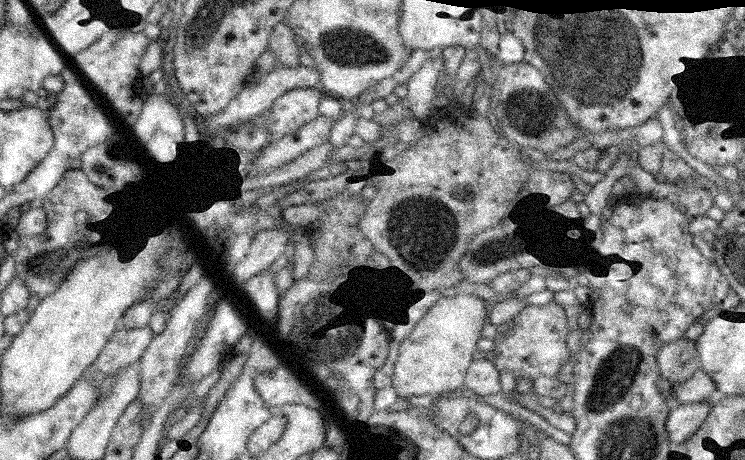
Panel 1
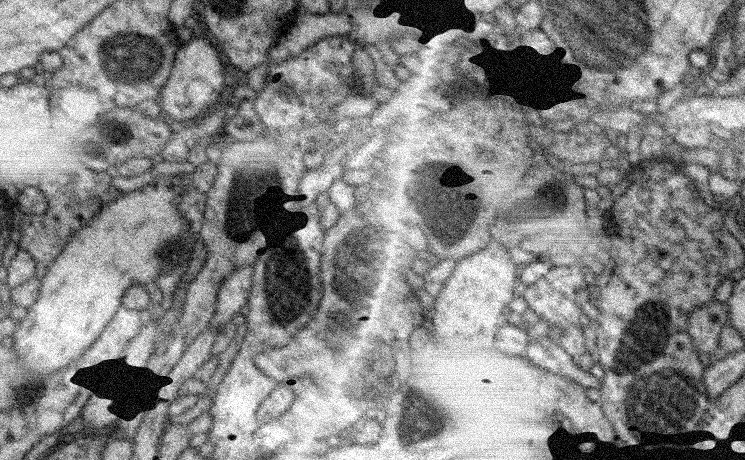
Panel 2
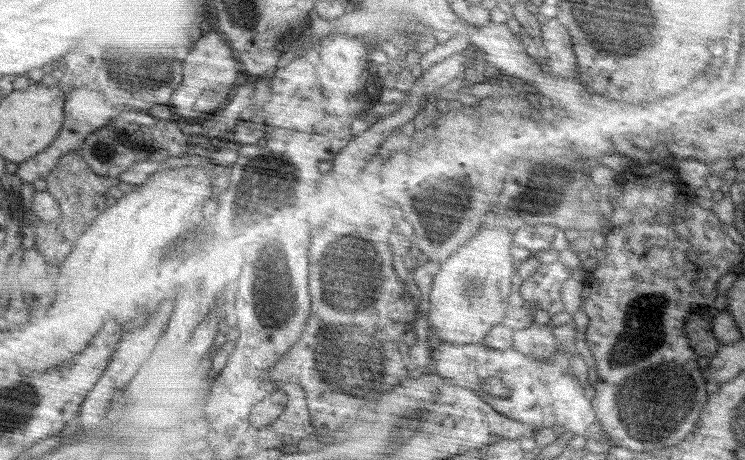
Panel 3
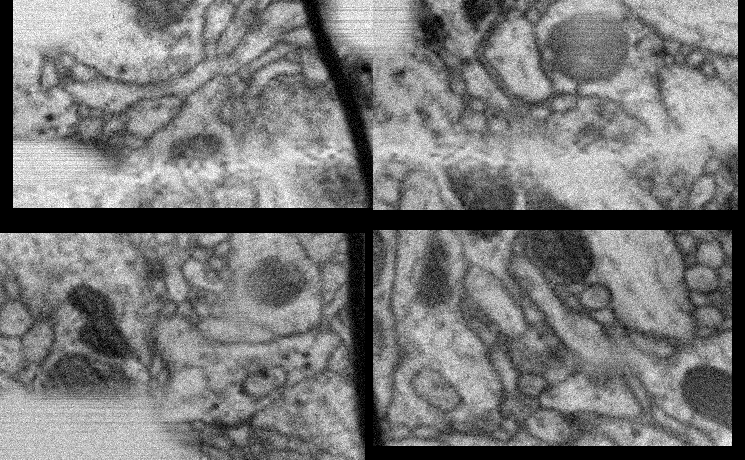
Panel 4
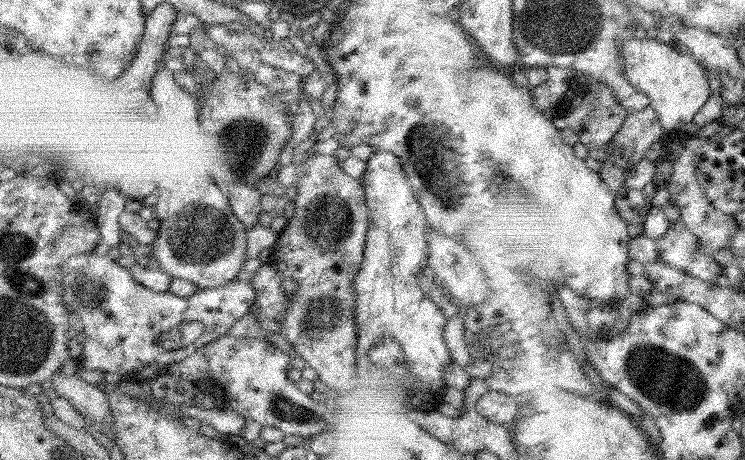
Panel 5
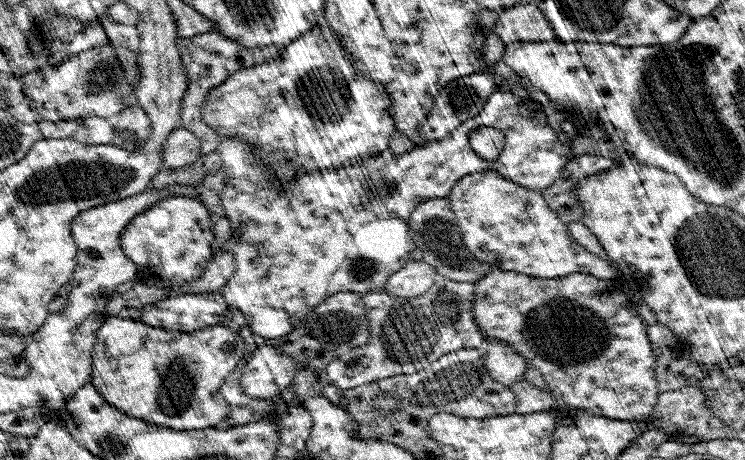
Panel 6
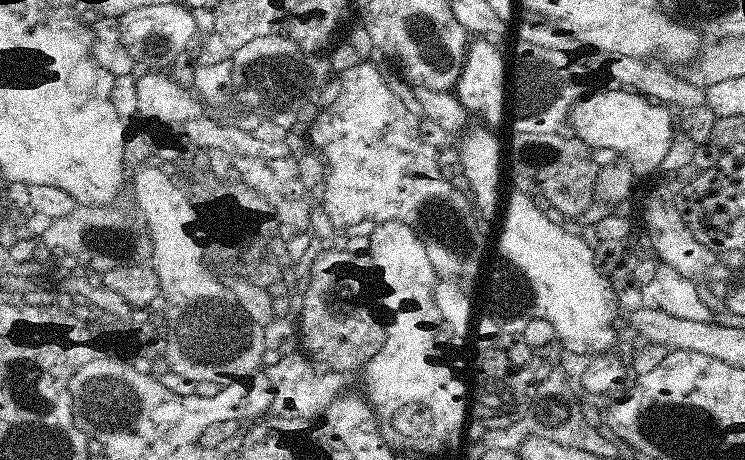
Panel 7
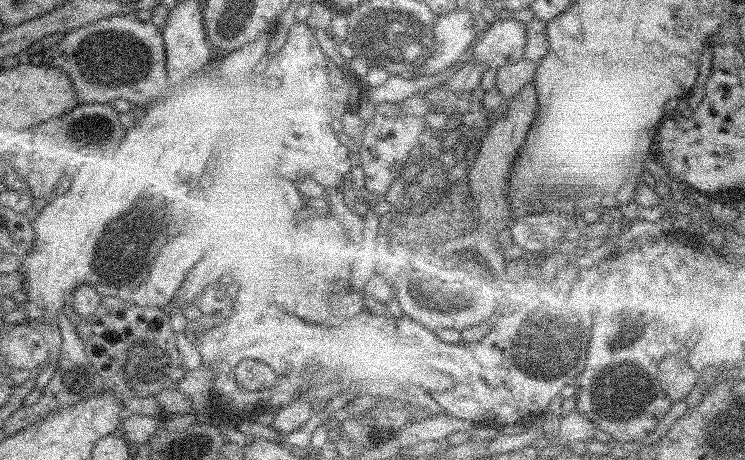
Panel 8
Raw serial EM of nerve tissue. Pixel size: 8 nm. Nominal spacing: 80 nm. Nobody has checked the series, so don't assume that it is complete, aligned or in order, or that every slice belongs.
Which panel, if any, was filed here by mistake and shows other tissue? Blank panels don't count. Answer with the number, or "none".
6

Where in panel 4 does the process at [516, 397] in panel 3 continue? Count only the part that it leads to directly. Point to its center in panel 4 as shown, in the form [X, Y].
[207, 375]

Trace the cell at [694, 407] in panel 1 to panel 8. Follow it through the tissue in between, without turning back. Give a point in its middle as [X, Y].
[719, 341]

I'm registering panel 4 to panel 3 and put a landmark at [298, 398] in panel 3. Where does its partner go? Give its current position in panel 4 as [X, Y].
[407, 383]

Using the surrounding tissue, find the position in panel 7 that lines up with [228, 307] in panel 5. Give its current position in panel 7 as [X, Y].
[255, 401]

